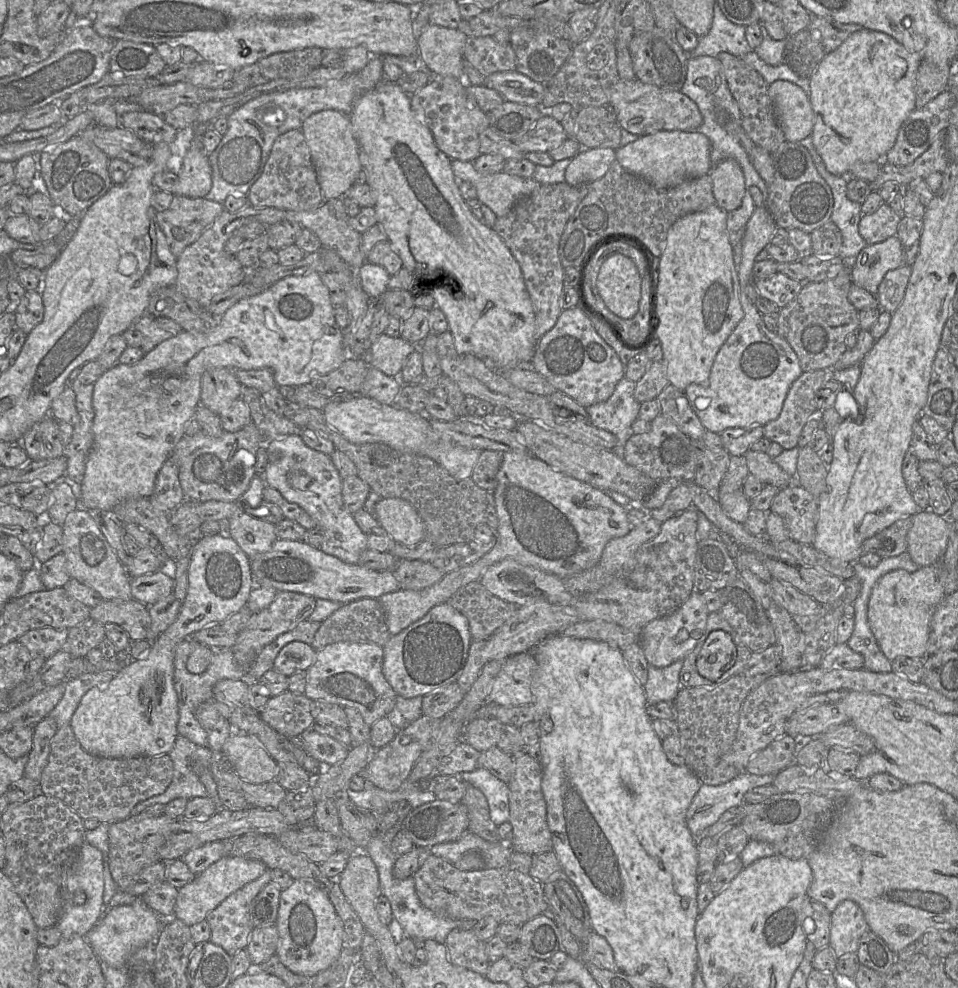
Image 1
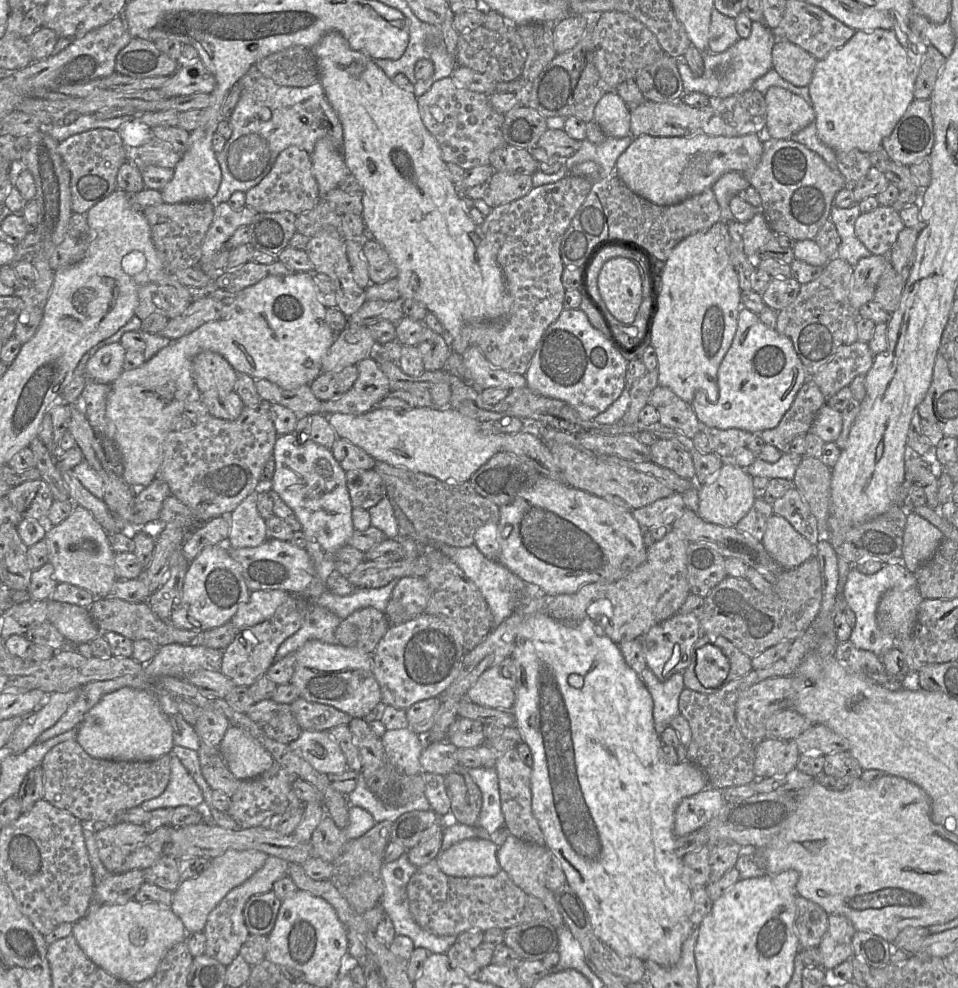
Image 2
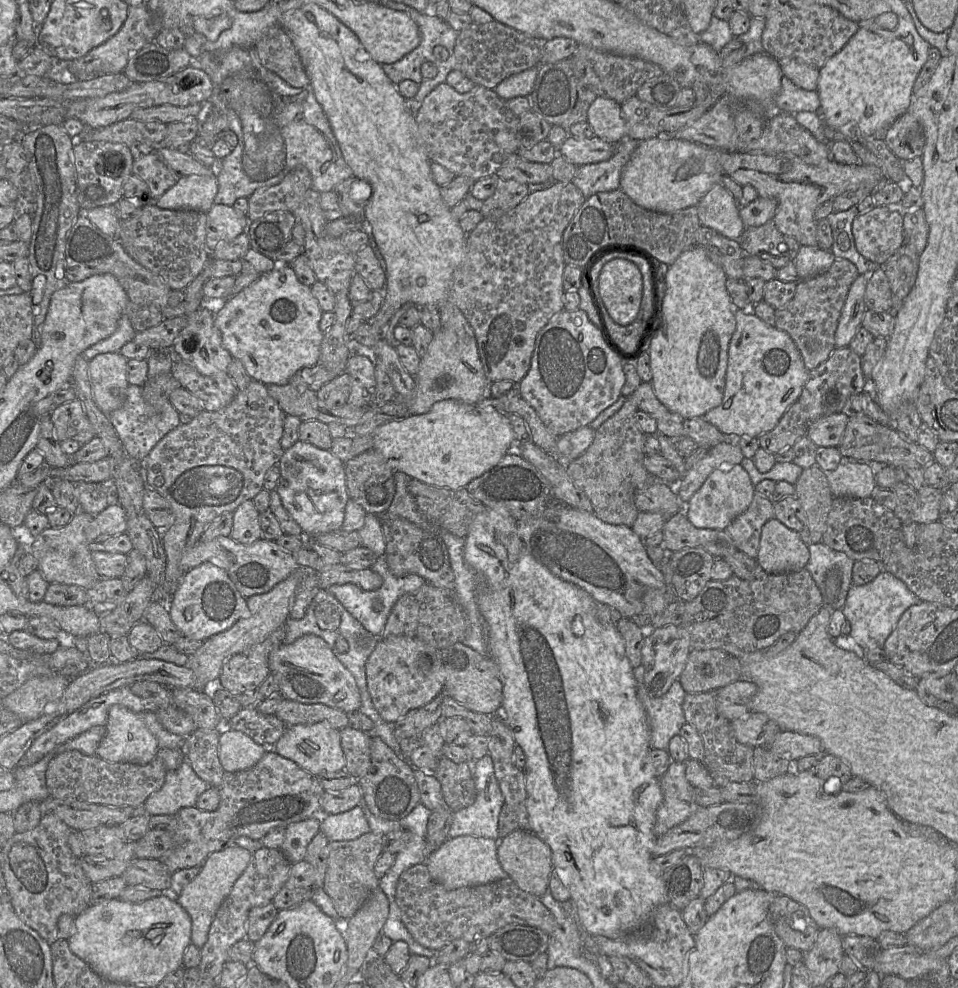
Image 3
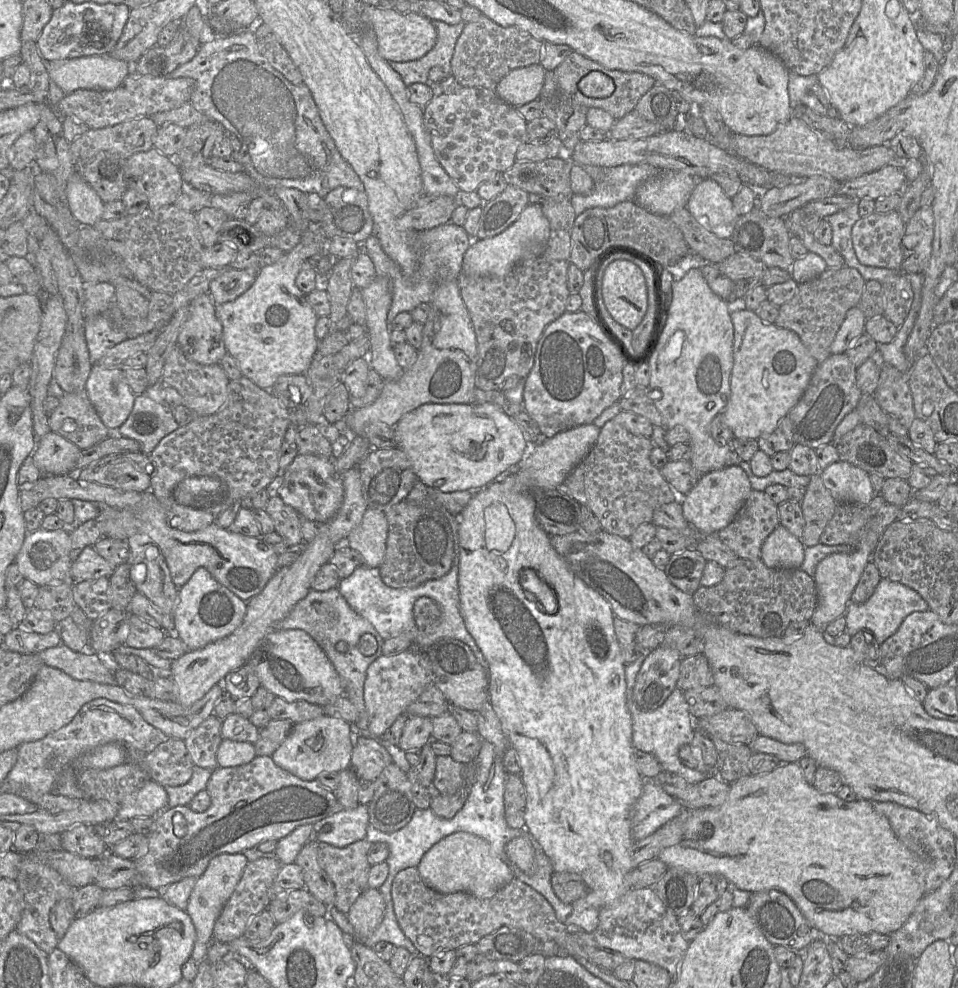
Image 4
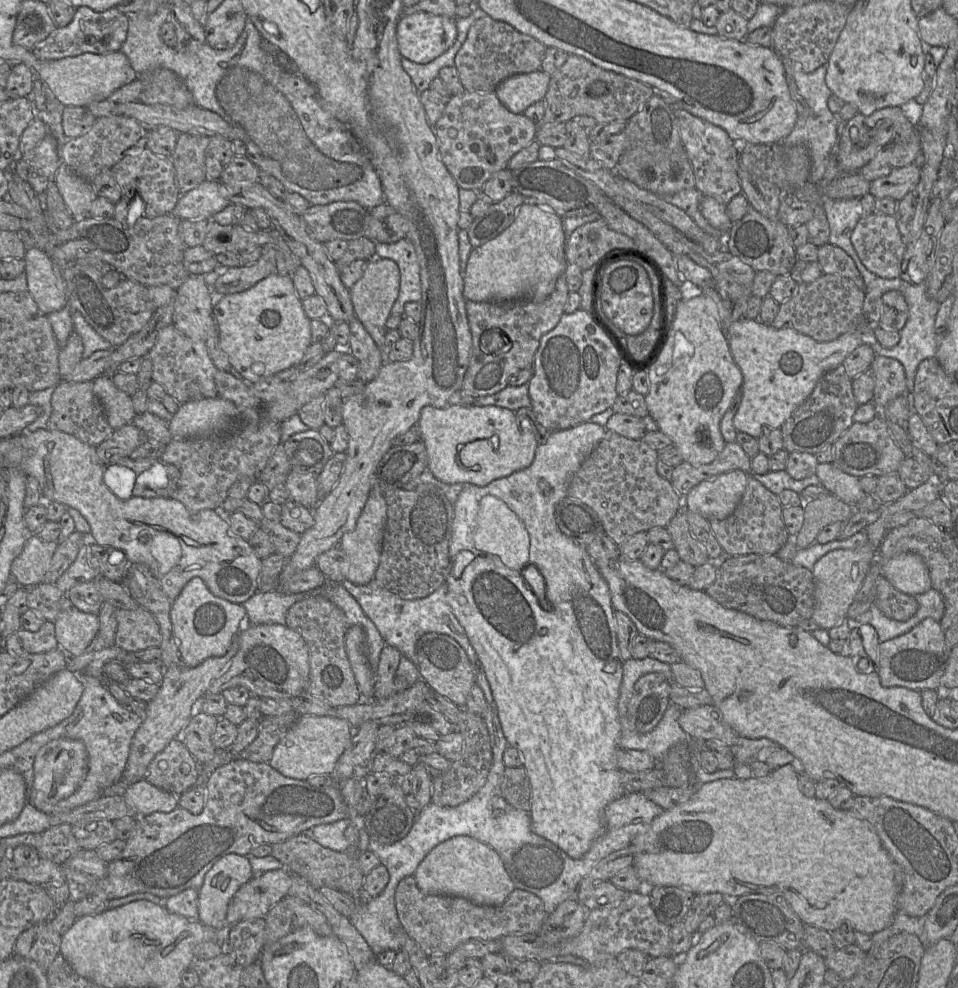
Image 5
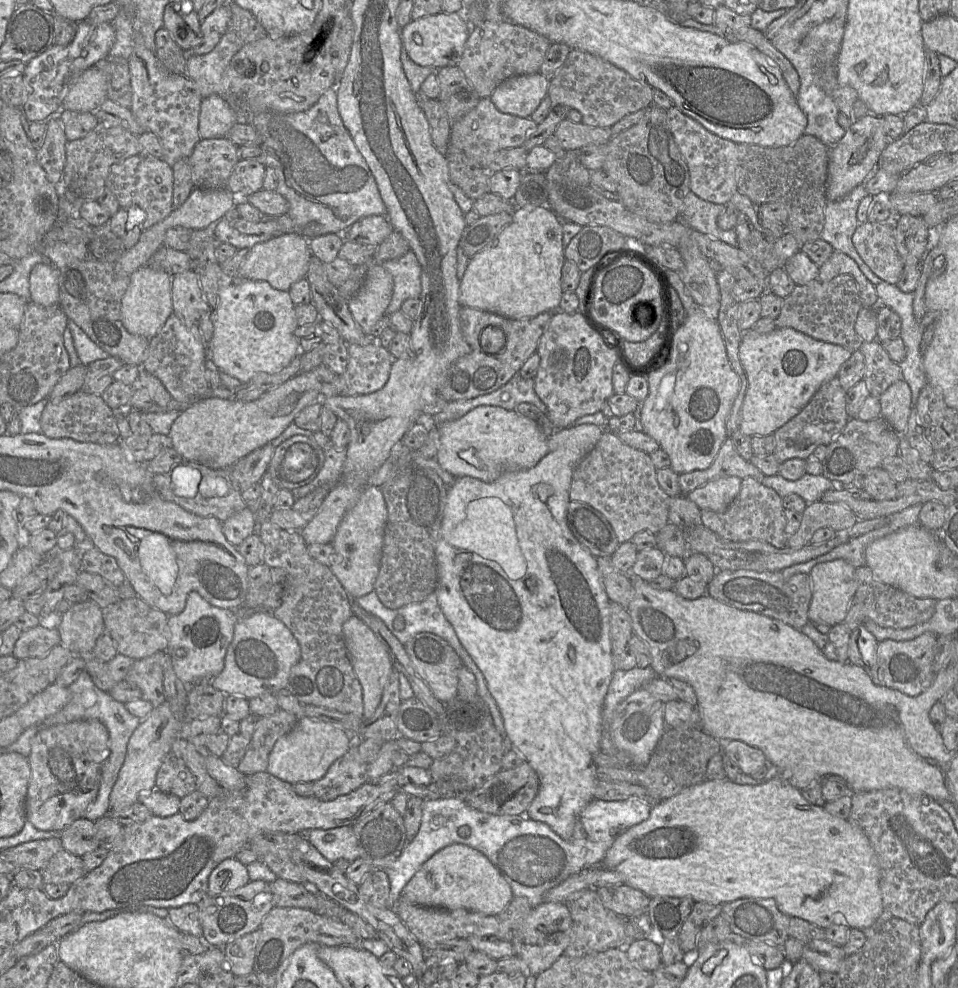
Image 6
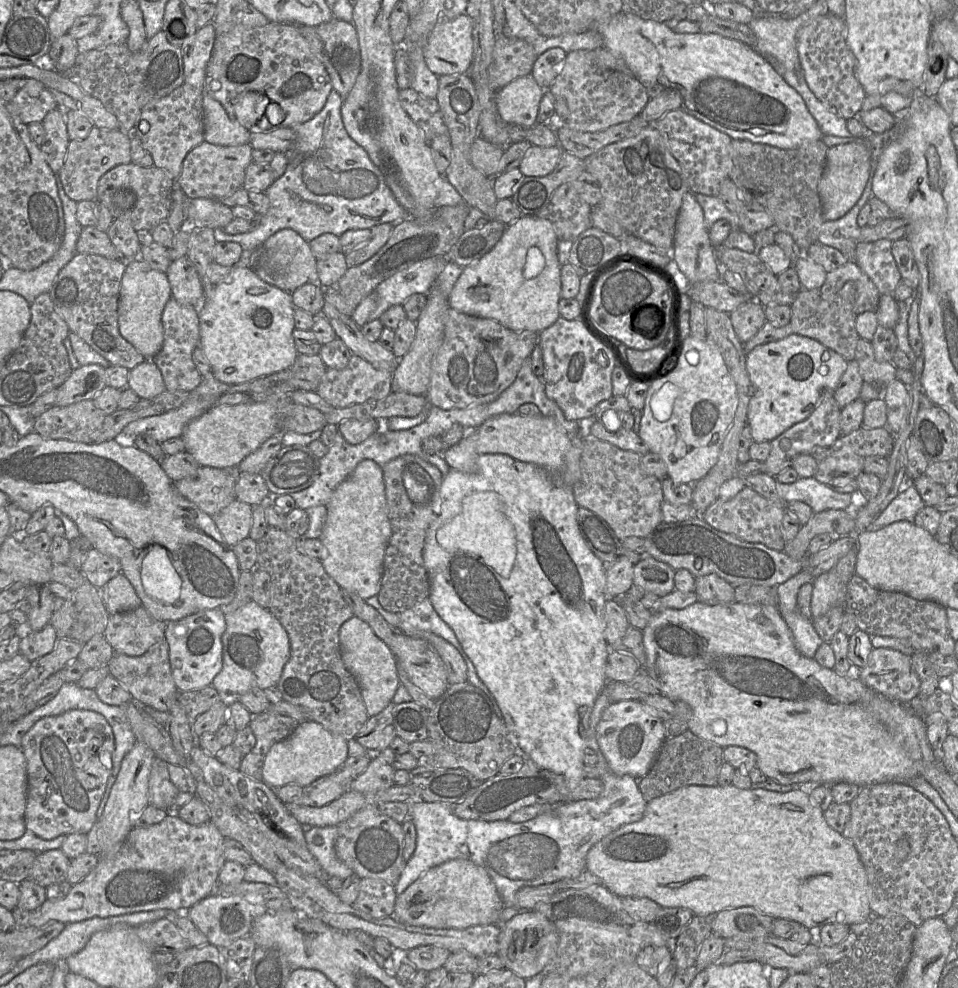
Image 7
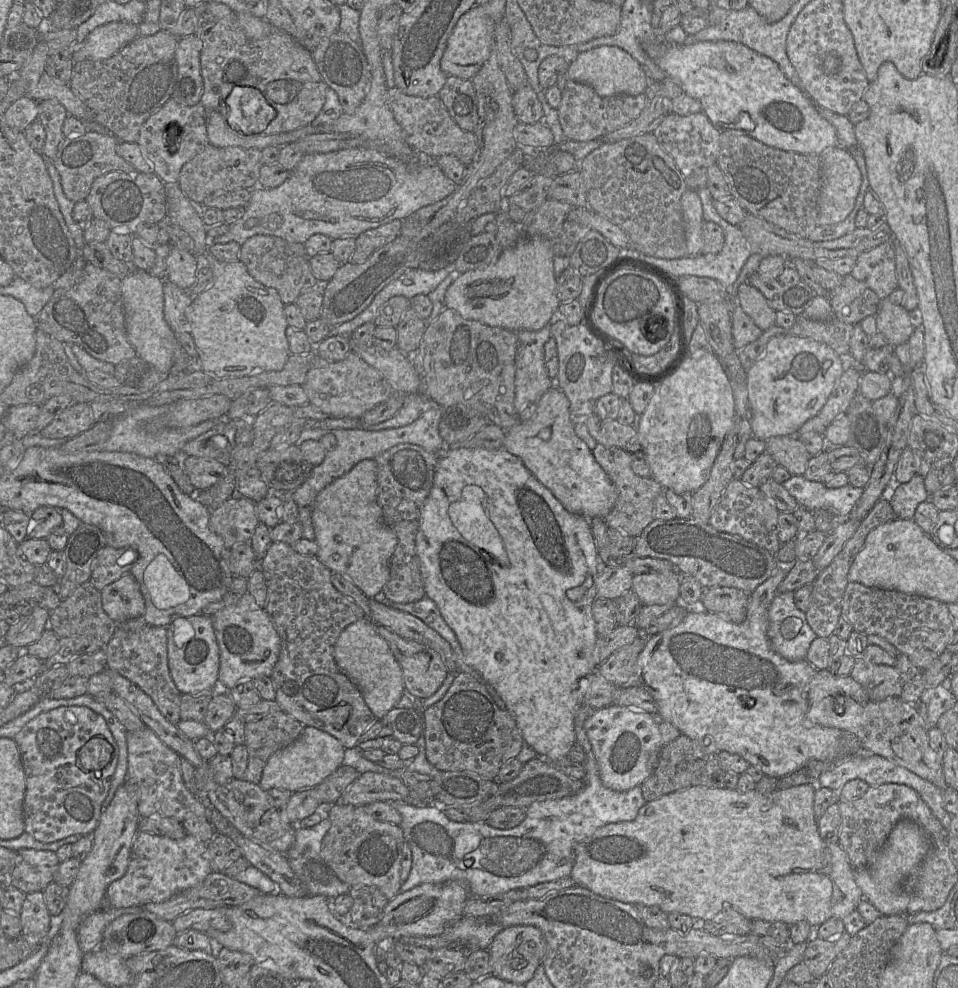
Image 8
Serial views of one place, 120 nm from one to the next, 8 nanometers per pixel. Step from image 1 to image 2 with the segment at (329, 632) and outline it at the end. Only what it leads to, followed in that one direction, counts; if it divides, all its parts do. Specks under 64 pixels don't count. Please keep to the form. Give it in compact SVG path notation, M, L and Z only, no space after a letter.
M373 607L359 609L341 620L335 631L337 644L372 654L389 629L386 615Z

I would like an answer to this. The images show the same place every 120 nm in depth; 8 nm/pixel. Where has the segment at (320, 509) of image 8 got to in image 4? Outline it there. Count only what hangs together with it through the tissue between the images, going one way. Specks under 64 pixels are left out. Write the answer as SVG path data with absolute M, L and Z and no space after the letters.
M368 507L361 523L347 536L348 547L361 554L364 566L379 568L386 553L387 535L386 513Z

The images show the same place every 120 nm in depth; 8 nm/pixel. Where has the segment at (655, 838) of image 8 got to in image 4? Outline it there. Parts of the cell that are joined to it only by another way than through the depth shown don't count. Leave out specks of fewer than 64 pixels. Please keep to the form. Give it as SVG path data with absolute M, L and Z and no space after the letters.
M783 763L775 770L764 775L747 775L730 783L730 791L726 801L718 807L699 808L689 812L685 821L684 833L681 841L663 849L657 857L668 868L681 868L691 874L702 877L708 874L723 875L731 886L749 892L763 892L776 889L788 895L811 926L816 935L823 938L840 939L845 935L863 934L871 932L890 935L898 930L914 911L918 902L925 895L924 881L920 877L920 866L911 852L895 835L887 818L873 808L871 801L857 799L849 802L839 798L836 794L823 794L809 784L798 763Z

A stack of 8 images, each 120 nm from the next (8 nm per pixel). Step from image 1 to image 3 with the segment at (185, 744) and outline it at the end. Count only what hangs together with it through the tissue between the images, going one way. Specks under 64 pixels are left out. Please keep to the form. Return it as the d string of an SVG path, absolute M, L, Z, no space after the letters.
M185 760L176 770L167 771L161 789L149 796L142 807L149 816L172 816L182 808L196 806L199 796L209 787Z

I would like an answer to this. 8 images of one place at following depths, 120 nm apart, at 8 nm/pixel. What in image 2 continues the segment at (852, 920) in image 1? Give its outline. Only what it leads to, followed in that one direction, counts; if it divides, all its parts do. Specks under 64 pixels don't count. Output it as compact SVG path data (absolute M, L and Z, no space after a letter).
M828 916L827 932L818 946L824 970L832 970L853 957L852 938L855 933L853 924L846 916Z

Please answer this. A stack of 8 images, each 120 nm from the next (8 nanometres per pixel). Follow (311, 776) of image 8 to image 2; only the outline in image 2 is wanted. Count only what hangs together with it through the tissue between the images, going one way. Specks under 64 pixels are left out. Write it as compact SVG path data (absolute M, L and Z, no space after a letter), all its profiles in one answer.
M302 730L290 748L320 773L343 773L346 757L328 731Z

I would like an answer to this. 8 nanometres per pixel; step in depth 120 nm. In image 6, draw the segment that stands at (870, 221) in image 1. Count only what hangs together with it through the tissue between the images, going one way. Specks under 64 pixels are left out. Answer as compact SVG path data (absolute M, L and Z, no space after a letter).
M894 220L859 224L852 236L853 245L863 262L881 280L896 285L904 268L894 237Z

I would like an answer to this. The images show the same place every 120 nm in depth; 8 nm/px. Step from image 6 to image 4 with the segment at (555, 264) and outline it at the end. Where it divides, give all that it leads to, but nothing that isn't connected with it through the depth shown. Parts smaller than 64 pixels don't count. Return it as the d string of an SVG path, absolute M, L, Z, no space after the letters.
M530 203L515 222L500 234L473 240L463 260L462 274L467 278L505 277L527 255L540 255L550 236L550 225L540 203Z

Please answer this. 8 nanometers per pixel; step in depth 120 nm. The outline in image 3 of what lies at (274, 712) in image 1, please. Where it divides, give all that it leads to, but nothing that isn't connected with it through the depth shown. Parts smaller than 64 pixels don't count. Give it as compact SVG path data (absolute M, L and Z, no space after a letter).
M242 708L230 720L224 721L224 727L241 731L269 749L283 736L287 725L276 715L263 714L258 709Z

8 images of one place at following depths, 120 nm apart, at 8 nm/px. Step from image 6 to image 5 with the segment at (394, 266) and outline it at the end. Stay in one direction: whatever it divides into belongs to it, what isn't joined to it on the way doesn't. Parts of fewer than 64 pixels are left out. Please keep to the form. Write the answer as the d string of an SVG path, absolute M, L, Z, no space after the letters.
M406 237L394 243L375 243L375 252L369 261L385 258L393 260L400 271L399 294L392 306L391 314L404 315L404 305L407 302L420 302L422 295L416 250Z

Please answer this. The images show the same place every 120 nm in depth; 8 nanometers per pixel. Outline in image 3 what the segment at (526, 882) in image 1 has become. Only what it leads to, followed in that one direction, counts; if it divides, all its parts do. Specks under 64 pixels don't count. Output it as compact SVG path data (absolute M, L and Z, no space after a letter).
M424 862L400 875L395 899L402 922L413 939L431 950L440 950L456 939L471 943L489 937L510 924L533 926L549 936L557 929L556 920L548 908L537 897L521 890L510 877L488 884L447 890L431 878Z

